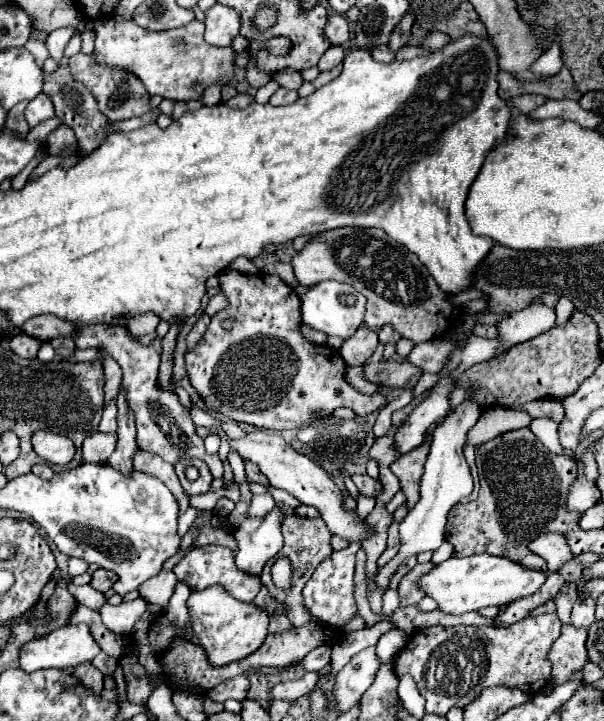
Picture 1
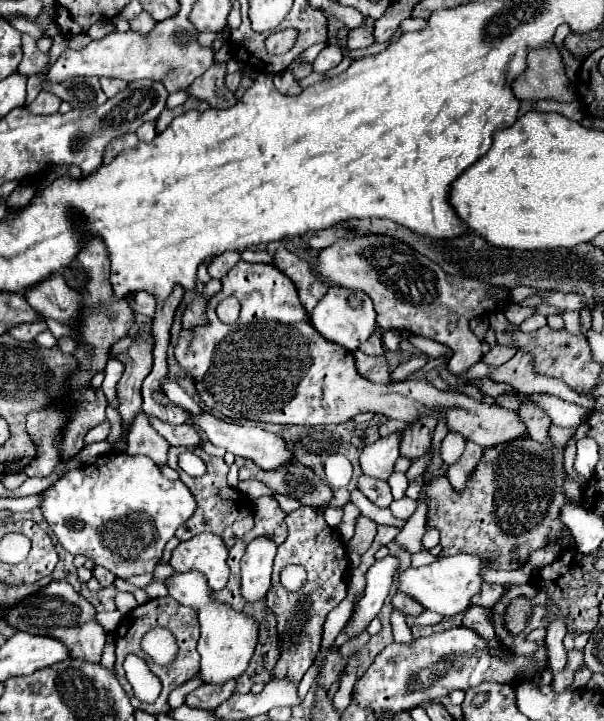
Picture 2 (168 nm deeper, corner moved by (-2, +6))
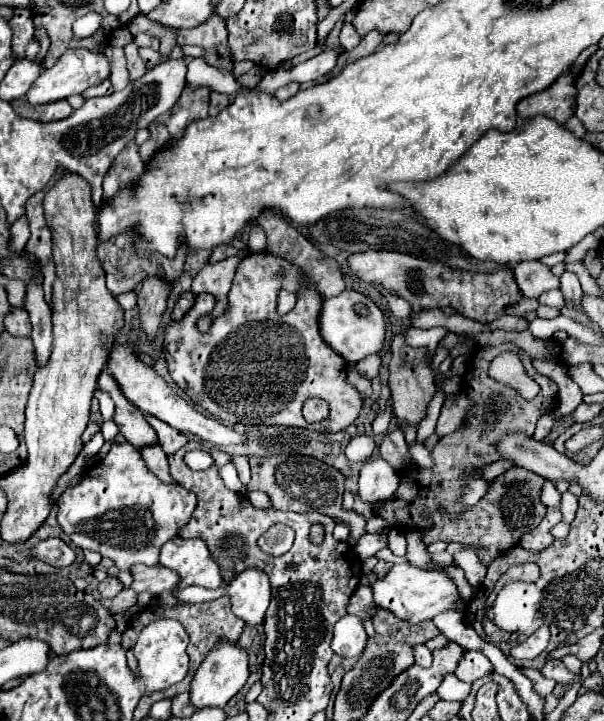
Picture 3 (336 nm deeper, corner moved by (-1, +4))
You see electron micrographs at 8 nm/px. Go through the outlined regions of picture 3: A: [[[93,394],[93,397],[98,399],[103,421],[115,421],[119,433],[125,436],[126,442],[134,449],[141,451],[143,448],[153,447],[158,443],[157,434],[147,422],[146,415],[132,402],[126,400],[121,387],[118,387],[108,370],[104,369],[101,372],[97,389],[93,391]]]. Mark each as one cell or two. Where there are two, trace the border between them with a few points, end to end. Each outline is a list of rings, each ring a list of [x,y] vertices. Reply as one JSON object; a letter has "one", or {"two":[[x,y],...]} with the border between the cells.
{"A":{"two":[[97,389],[104,391],[114,403],[112,419]]}}

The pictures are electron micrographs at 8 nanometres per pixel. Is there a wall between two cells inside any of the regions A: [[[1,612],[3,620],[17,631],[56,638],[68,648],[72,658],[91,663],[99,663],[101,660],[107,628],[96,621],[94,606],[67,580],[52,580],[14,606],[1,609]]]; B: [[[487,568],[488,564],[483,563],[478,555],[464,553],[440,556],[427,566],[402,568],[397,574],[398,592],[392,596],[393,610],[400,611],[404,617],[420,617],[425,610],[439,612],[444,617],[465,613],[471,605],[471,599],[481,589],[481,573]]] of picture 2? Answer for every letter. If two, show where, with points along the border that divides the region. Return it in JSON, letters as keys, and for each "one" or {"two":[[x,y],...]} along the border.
{"A":"one","B":{"two":[[398,592],[401,591],[412,597],[425,609]]}}

